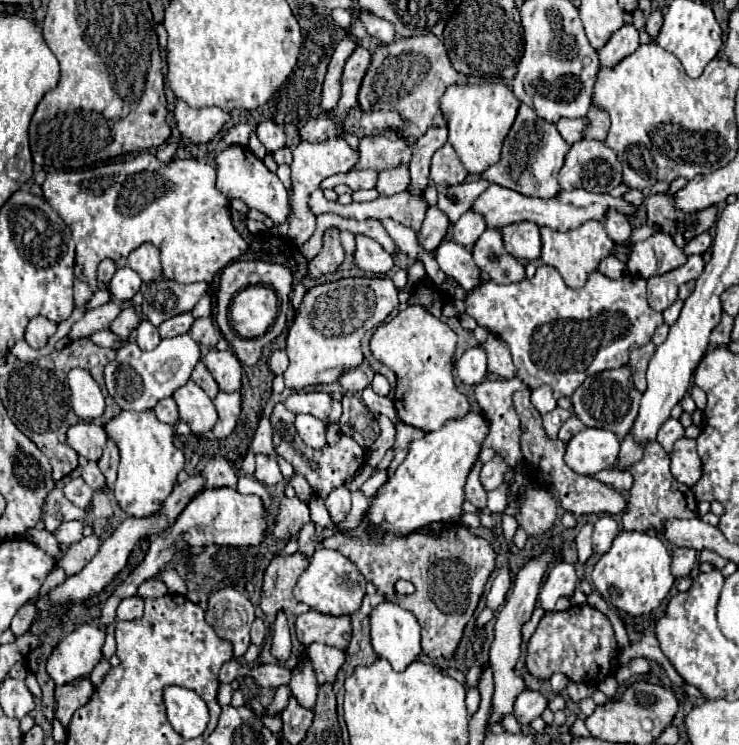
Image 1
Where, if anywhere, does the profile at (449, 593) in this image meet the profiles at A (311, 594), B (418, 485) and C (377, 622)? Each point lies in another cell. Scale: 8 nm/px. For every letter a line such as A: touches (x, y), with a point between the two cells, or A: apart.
A: touches (349, 560)
B: touches (386, 531)
C: touches (414, 617)

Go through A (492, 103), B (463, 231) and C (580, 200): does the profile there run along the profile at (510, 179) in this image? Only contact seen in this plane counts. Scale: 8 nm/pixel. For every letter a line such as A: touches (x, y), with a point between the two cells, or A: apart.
A: touches (503, 141)
B: apart
C: touches (525, 194)

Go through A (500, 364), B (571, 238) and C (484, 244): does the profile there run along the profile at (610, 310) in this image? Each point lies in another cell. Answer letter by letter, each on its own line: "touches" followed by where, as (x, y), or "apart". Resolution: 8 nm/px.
A: touches (508, 349)
B: touches (562, 277)
C: touches (505, 283)

